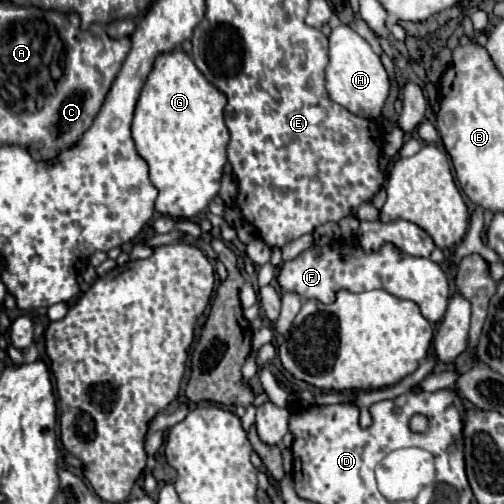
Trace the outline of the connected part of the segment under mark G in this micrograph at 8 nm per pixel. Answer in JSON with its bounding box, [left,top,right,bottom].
[133,49,229,219]

